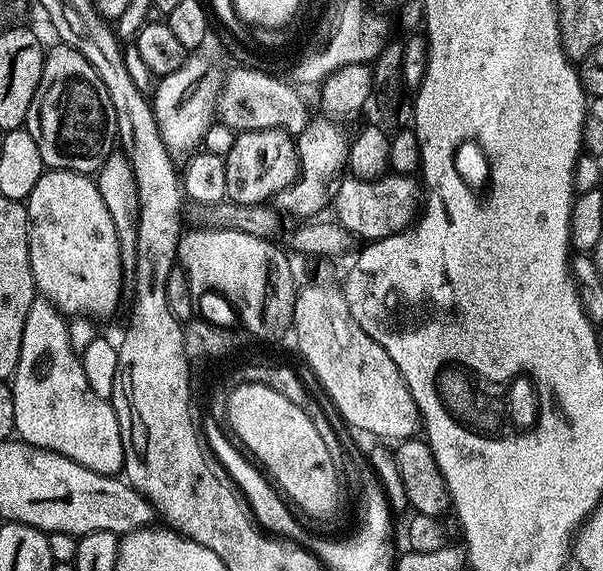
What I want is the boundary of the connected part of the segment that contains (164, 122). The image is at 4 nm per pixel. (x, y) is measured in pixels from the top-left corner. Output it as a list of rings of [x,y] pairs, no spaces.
[[[202,54],[187,55],[184,66],[172,74],[161,77],[152,92],[154,117],[160,130],[160,138],[170,151],[171,157],[189,157],[202,148],[204,130],[215,119],[216,95],[220,87],[220,72],[213,68]]]

